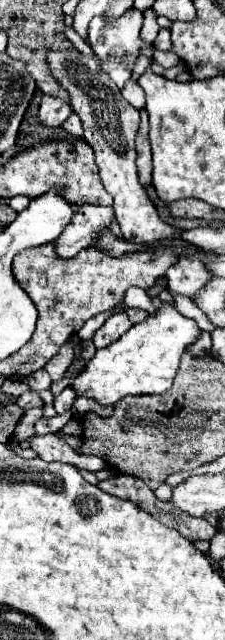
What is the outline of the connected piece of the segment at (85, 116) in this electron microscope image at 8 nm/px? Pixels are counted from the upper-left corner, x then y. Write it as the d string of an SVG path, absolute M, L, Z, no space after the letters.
M77 50L47 52L47 64L53 78L69 92L69 104L73 112L81 118L85 130L83 138L93 148L95 164L99 168L103 186L115 200L113 210L121 226L123 238L135 244L149 244L153 240L181 234L181 230L171 228L159 218L155 206L151 204L149 196L137 180L135 136L139 130L139 110L123 100L115 82L107 74L103 74L99 62L93 56L85 56Z

